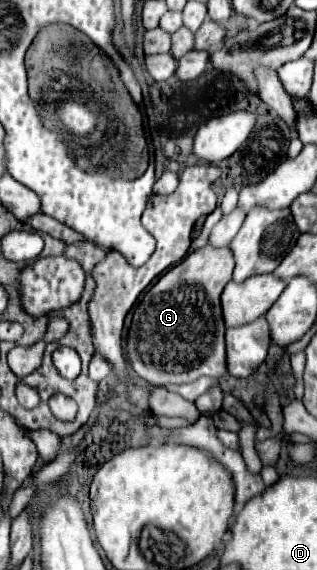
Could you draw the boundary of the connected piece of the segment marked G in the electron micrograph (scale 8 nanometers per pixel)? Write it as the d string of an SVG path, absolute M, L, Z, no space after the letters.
M205 244L203 248L191 252L187 258L183 258L177 266L167 270L155 286L143 296L139 306L133 312L133 324L127 338L127 354L131 368L149 384L167 386L167 384L181 384L181 386L167 386L167 390L181 394L185 400L195 402L203 392L217 386L219 380L213 378L225 378L227 376L227 352L225 352L225 320L221 314L221 292L225 284L231 280L235 268L233 250L229 246L215 248L211 244Z

